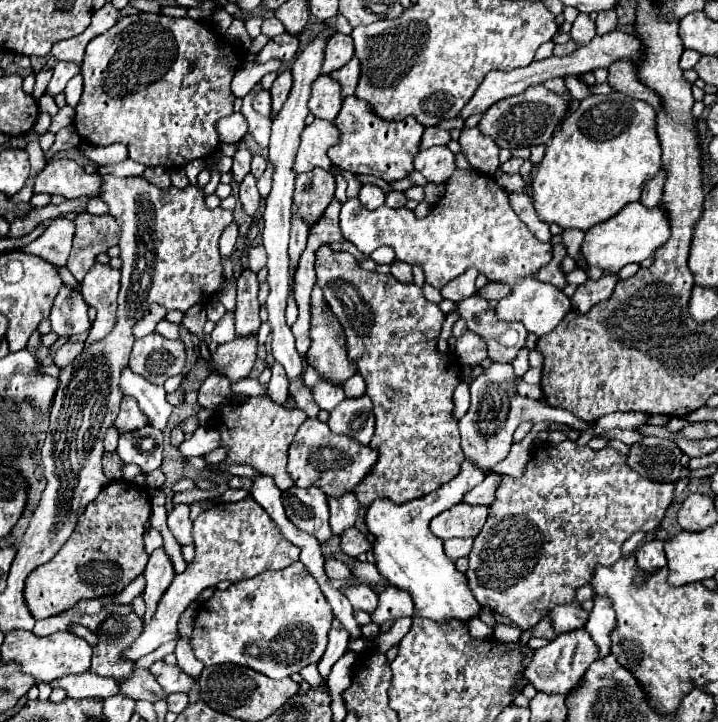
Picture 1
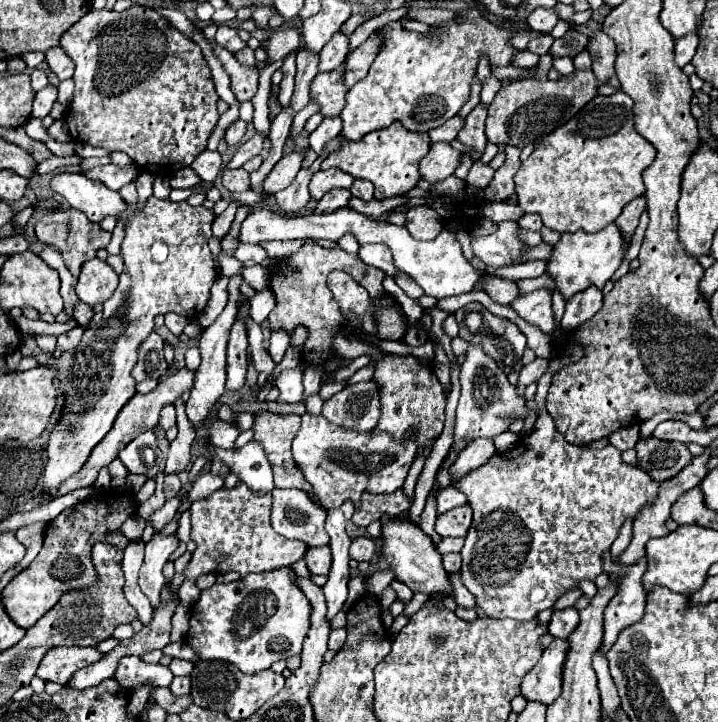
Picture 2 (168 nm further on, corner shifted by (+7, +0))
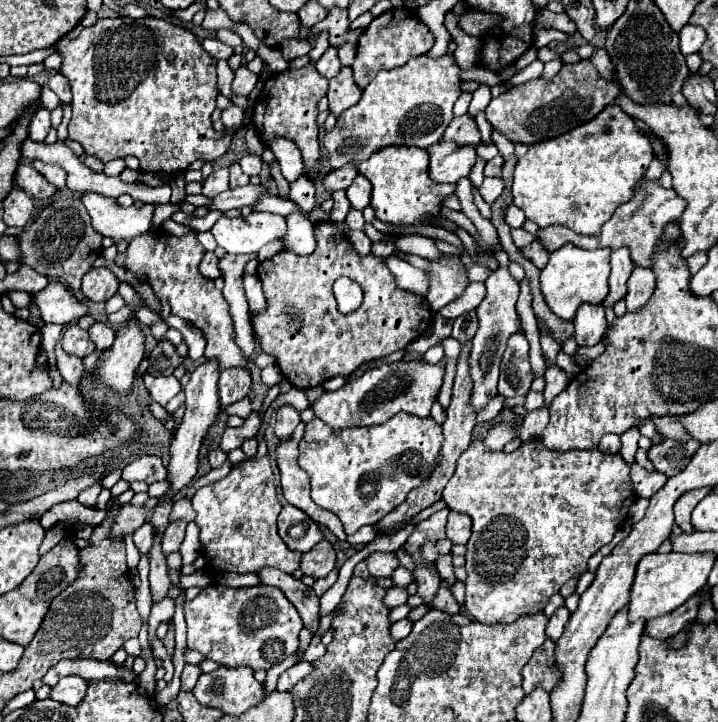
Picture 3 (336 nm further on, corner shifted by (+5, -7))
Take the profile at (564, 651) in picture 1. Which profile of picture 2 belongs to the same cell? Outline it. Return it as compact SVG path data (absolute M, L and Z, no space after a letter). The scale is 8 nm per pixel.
M554 638L552 644L542 652L538 664L522 680L522 696L526 700L538 700L552 704L560 696L562 670L568 658L570 644L564 638Z

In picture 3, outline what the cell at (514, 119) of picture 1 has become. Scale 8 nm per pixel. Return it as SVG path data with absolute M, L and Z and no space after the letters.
M578 61L574 65L566 63L554 75L554 79L532 79L492 99L486 107L486 119L510 141L534 145L588 123L604 107L612 105L618 95L620 87L612 81L606 81L590 61Z

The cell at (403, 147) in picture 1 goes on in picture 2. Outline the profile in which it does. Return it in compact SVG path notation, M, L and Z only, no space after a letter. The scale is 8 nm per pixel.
M394 122L384 130L374 130L368 132L368 136L362 136L358 142L354 140L340 140L340 150L330 152L322 160L322 170L328 168L340 168L354 178L364 178L374 184L374 198L388 198L388 196L400 196L416 186L420 180L418 174L418 162L422 156L426 156L430 148L428 134L412 132L404 128L402 124Z

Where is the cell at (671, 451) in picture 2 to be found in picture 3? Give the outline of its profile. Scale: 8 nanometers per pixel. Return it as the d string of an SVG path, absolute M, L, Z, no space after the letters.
M664 439L648 451L648 459L652 461L656 471L664 473L666 477L674 477L688 465L698 447L700 443L696 439L684 443L678 439Z

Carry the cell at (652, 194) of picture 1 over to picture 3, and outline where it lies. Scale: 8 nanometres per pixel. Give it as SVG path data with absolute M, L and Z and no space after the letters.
M616 249L616 251L612 251L610 265L612 265L610 291L604 297L604 301L602 301L604 307L612 307L616 301L624 299L624 295L626 295L626 281L630 277L632 269L634 269L632 259L630 259L630 251L628 249Z

